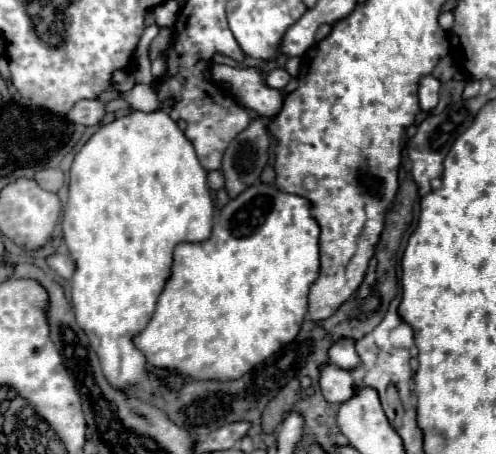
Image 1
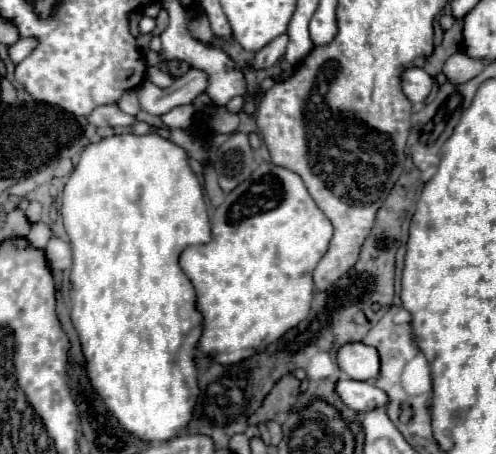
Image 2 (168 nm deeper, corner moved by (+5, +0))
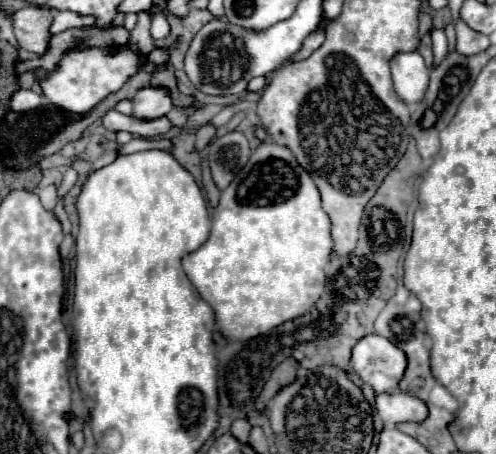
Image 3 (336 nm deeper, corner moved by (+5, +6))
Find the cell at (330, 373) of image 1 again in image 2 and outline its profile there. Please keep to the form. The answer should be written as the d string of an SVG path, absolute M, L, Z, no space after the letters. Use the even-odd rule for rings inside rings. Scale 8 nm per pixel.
M342 378L336 384L336 390L348 408L356 412L370 412L376 408L384 408L388 404L388 396L374 382L356 382L350 378Z

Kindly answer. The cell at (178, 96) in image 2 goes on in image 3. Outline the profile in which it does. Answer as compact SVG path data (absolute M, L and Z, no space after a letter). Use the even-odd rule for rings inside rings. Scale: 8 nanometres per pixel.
M150 86L138 90L138 94L132 98L132 104L134 104L134 116L146 120L160 118L174 108L172 92L166 86Z

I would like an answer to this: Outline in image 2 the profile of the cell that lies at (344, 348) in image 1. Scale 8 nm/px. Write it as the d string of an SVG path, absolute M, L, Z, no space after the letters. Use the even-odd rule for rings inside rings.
M362 342L346 344L338 352L338 366L350 380L376 380L380 374L380 358L372 346Z

